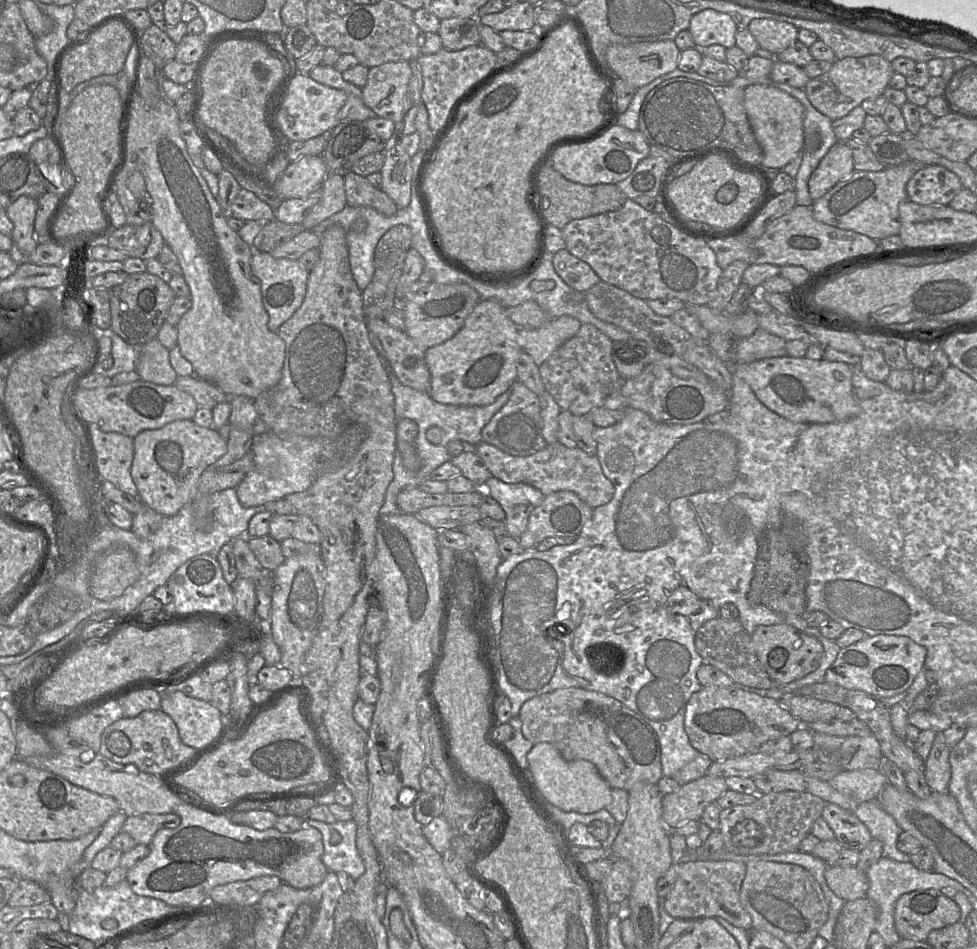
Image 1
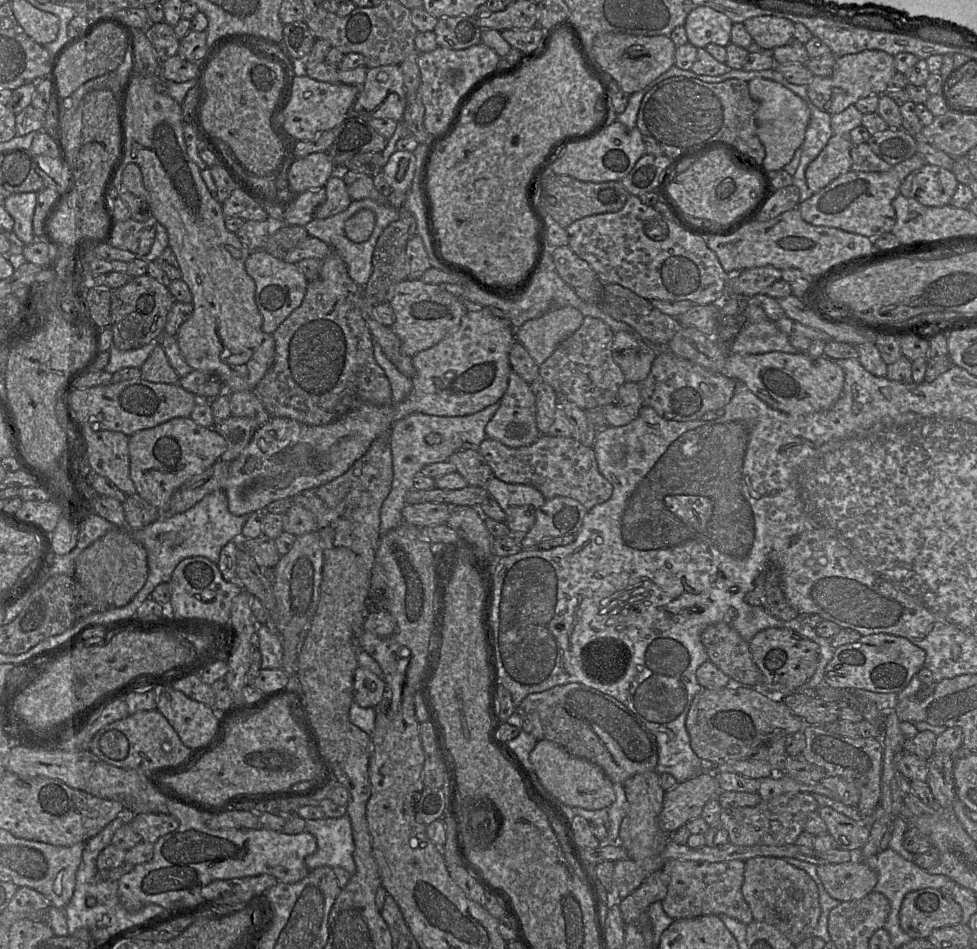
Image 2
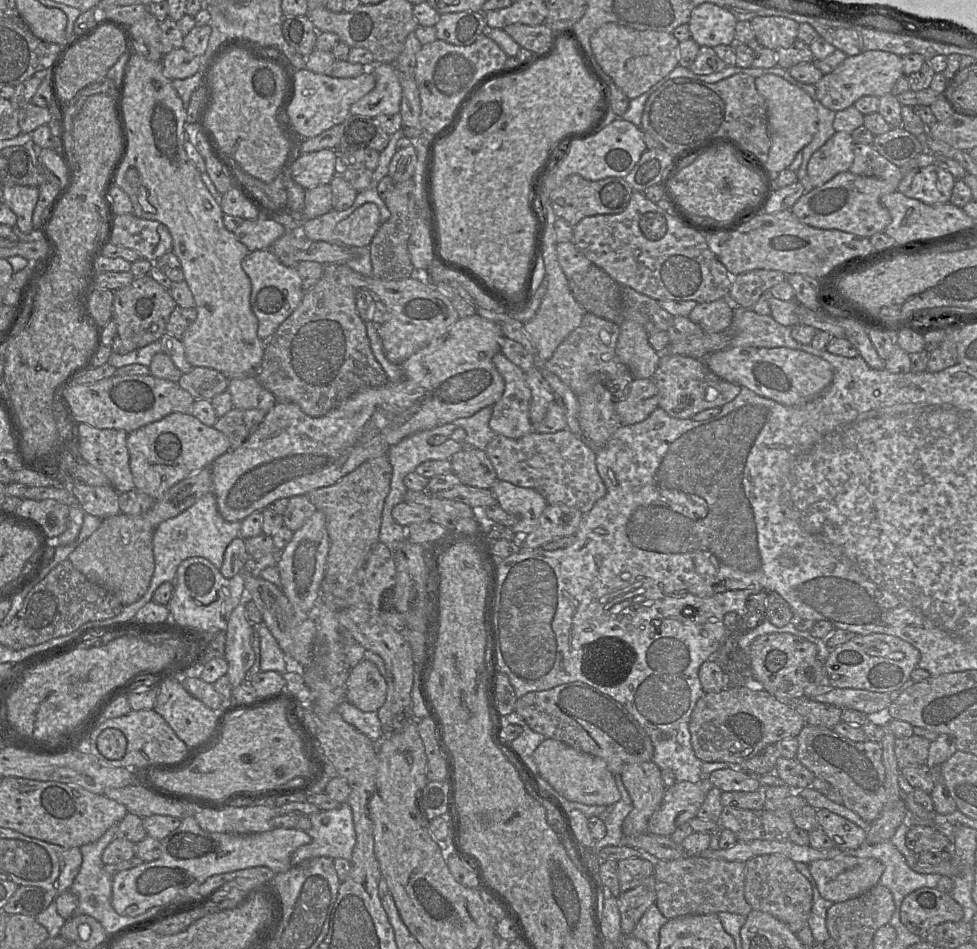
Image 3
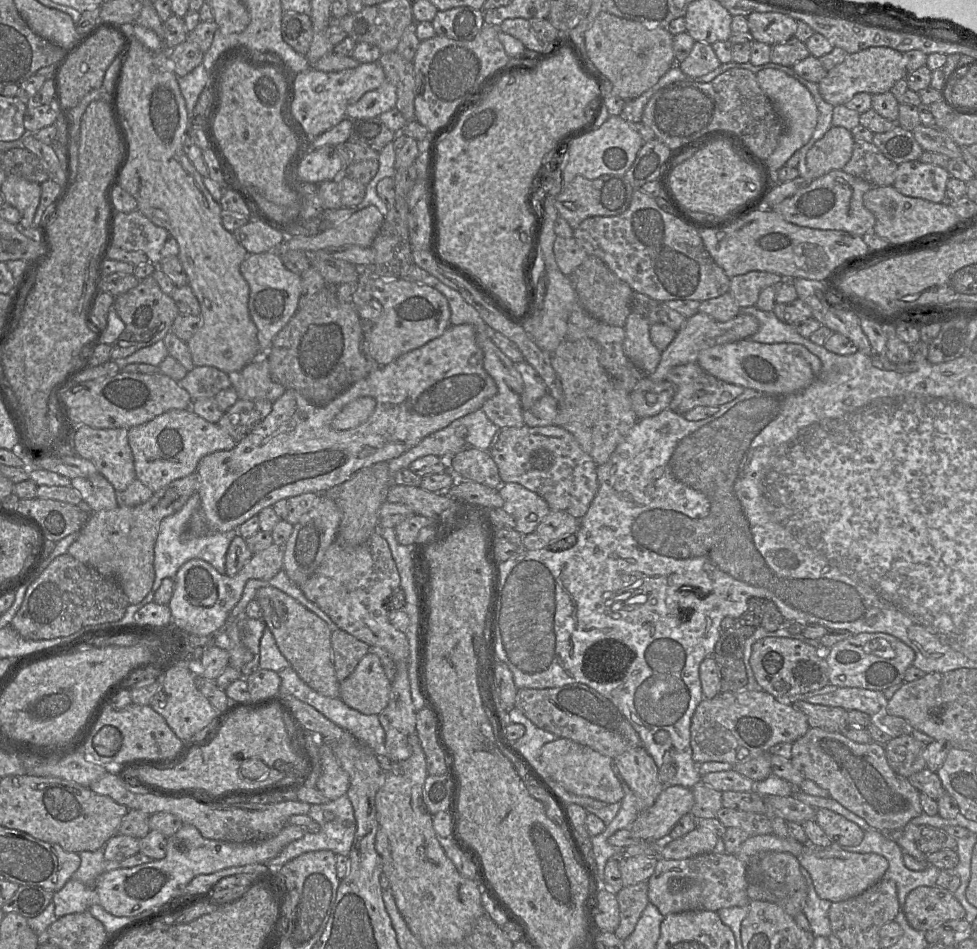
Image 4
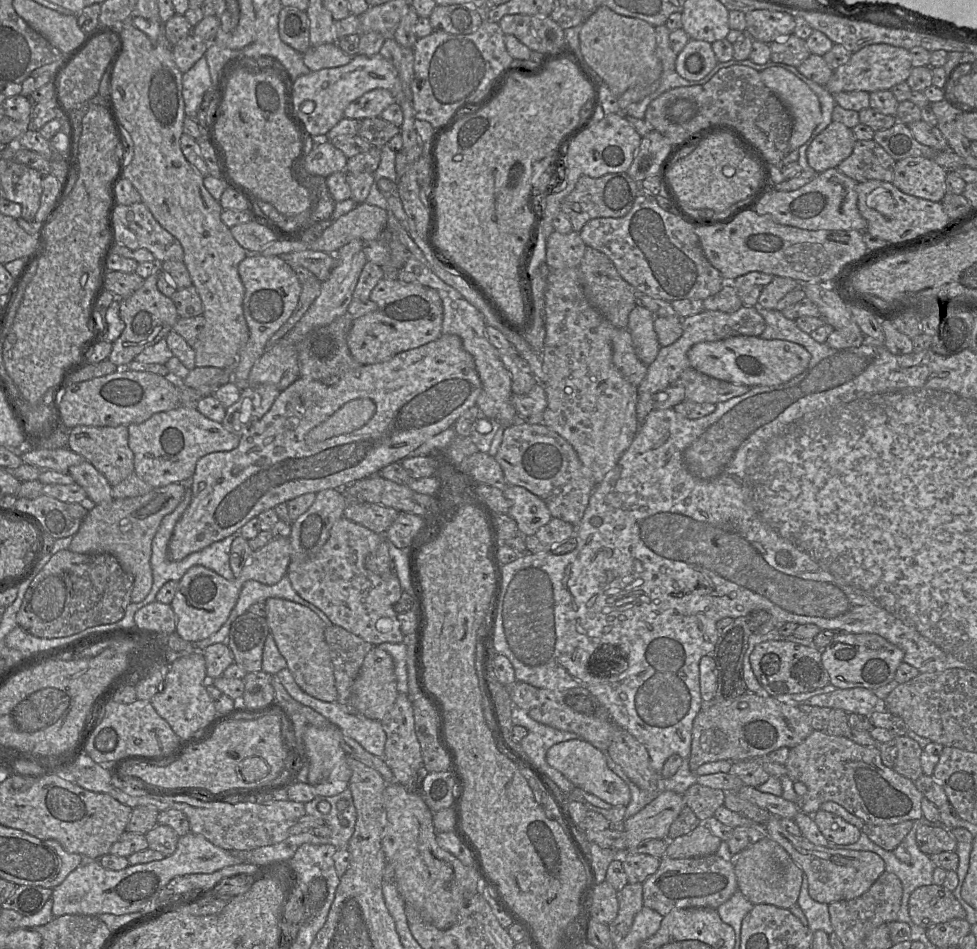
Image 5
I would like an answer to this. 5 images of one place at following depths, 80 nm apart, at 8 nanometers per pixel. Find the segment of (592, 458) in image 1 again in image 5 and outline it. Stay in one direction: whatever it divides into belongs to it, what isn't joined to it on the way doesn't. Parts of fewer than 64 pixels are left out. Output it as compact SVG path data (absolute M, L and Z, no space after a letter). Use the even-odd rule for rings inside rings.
M516 420L505 425L503 438L494 459L499 463L507 484L520 486L541 498L547 505L552 517L561 519L572 525L578 525L589 504L595 483L588 470L581 463L574 448L559 434L543 424L529 424Z

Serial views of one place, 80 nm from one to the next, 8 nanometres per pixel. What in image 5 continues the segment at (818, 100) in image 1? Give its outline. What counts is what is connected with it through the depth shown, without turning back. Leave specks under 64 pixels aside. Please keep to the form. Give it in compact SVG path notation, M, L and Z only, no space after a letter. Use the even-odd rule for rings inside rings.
M872 44L853 53L846 64L835 69L825 87L832 95L850 91L872 93L891 90L897 84L906 82L912 68L909 50L888 44Z

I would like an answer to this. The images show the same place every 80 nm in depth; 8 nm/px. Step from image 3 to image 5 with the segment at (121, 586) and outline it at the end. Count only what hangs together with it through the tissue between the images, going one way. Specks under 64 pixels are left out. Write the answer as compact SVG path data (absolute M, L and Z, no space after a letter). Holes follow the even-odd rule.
M172 483L153 488L142 496L113 499L109 503L90 504L90 509L78 532L72 537L68 549L83 554L113 555L123 570L132 576L131 602L140 603L149 594L153 584L150 564L152 540L162 519L175 510L182 501L184 493L183 484Z

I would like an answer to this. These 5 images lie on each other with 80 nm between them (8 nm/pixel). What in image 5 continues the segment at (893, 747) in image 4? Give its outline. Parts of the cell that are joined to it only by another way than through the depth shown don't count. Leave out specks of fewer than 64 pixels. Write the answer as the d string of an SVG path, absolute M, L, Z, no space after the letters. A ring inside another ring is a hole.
M899 736L878 744L882 763L898 774L915 781L922 774L920 756L922 748L913 739Z

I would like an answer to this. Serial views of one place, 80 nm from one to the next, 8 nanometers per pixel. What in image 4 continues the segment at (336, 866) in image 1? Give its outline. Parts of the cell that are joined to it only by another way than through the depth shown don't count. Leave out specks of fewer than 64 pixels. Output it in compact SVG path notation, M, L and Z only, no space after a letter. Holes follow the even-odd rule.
M347 793L335 800L329 800L325 804L312 804L310 806L308 816L320 825L320 831L317 833L306 831L302 838L289 843L277 857L265 863L265 865L267 865L268 869L272 868L278 870L287 862L300 856L301 854L318 850L330 850L335 855L340 854L343 856L349 856L356 832L356 821L354 821L353 818L355 817L352 814L353 806L347 796ZM326 810L332 811L334 813L333 820L325 820L324 812Z

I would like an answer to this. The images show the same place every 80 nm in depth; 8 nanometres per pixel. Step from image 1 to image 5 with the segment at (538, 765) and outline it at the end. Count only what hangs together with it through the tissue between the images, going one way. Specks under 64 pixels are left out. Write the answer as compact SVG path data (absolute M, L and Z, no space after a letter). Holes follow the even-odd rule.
M572 739L553 745L546 753L546 761L575 787L612 806L626 807L630 802L631 793L628 785L609 769L605 753L583 739Z

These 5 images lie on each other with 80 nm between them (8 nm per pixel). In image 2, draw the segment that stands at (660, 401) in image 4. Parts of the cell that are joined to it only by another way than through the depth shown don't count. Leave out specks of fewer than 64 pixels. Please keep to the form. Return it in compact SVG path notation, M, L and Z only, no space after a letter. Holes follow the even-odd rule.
M625 382L619 389L616 402L602 406L608 426L624 426L633 421L643 406L639 383Z

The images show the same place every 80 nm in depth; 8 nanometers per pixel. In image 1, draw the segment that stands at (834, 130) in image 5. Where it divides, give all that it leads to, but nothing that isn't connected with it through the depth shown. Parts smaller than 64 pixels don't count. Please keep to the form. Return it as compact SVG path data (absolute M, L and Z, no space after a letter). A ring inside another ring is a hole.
M838 141L822 158L809 178L812 200L816 201L824 196L837 183L848 179L853 172L852 151L845 142Z

